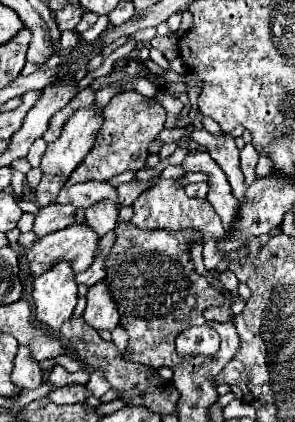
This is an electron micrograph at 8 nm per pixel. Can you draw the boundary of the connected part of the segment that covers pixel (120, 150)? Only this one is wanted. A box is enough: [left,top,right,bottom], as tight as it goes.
[66,90,166,184]

